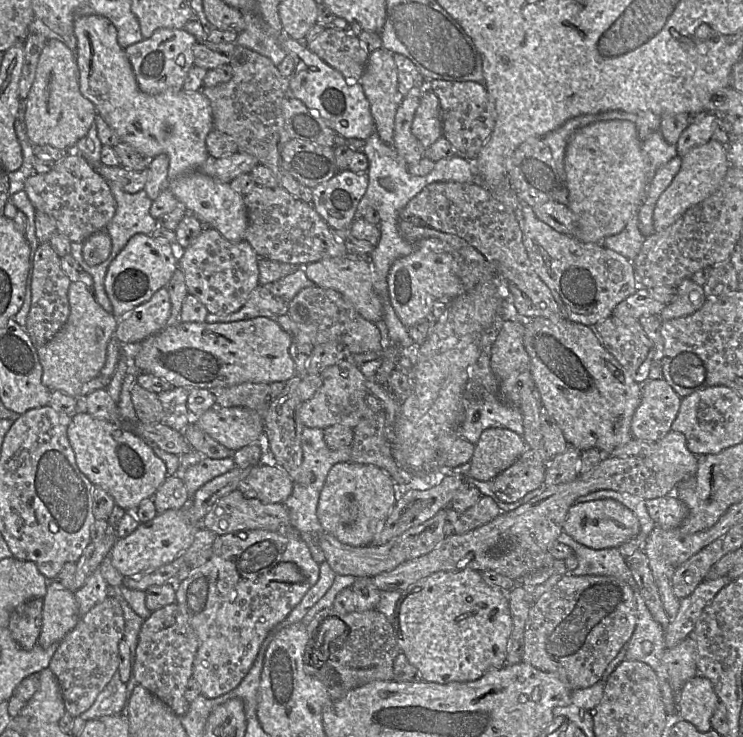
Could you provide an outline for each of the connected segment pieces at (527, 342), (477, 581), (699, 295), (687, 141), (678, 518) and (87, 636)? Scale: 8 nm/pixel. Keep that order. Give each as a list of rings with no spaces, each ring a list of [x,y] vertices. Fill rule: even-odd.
[[[543,317],[526,320],[524,346],[530,357],[531,373],[539,390],[543,410],[561,428],[569,445],[582,451],[597,448],[604,457],[618,446],[633,439],[631,423],[641,403],[642,385],[604,347],[599,335],[590,326],[567,318],[551,321]]]
[[[466,569],[461,571],[439,571],[424,577],[405,589],[398,600],[394,617],[391,622],[398,646],[408,661],[417,668],[422,680],[447,684],[450,682],[469,682],[482,677],[488,670],[501,668],[506,664],[506,656],[510,635],[512,632],[512,617],[509,609],[507,593],[496,587],[487,584],[480,572]]]
[[[684,279],[675,287],[675,291],[675,298],[664,307],[659,315],[662,322],[689,316],[699,310],[707,300],[703,286],[691,279]]]
[[[703,113],[693,116],[689,126],[682,132],[676,145],[679,157],[683,157],[690,149],[706,144],[716,128],[717,115]]]
[[[674,496],[645,500],[650,517],[662,529],[678,528],[688,516],[687,505]]]
[[[108,596],[82,616],[75,628],[59,643],[49,669],[58,680],[66,712],[71,716],[77,717],[87,711],[118,670],[119,643],[124,637],[124,629],[125,620],[121,605],[117,599]]]

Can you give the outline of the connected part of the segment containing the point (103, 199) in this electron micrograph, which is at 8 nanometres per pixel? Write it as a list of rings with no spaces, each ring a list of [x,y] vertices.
[[[72,151],[47,173],[35,173],[25,183],[25,192],[36,208],[54,219],[57,231],[68,237],[71,242],[83,243],[91,235],[104,230],[116,212],[116,200],[107,181],[80,154]]]

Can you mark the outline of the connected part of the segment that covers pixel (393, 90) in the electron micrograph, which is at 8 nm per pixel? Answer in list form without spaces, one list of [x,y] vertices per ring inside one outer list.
[[[382,47],[369,52],[358,82],[369,100],[376,132],[385,143],[394,145],[395,114],[400,94],[393,54]]]

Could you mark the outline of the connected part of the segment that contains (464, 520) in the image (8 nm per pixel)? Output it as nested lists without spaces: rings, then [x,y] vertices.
[[[482,495],[473,506],[460,514],[454,526],[455,534],[464,534],[485,525],[501,513],[501,509],[491,497]]]

